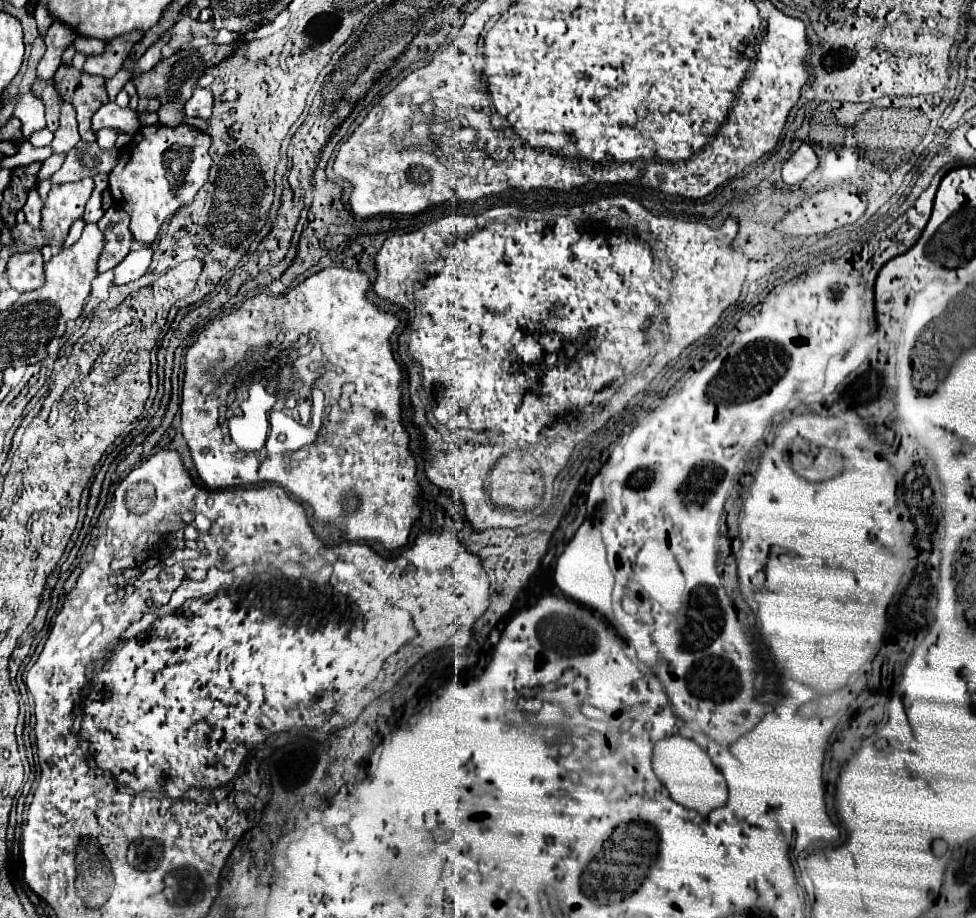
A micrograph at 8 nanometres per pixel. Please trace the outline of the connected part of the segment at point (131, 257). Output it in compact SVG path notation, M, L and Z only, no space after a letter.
M154 245L128 253L124 257L124 261L120 265L116 265L116 269L114 269L114 285L126 285L130 281L140 279L150 265L152 253L154 253Z

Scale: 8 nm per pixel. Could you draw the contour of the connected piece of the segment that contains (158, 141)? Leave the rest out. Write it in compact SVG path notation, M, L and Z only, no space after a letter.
M186 123L178 127L142 127L120 151L118 165L110 173L110 193L114 205L130 215L134 243L152 245L162 225L182 207L190 205L198 189L208 181L212 157L208 153L212 137Z

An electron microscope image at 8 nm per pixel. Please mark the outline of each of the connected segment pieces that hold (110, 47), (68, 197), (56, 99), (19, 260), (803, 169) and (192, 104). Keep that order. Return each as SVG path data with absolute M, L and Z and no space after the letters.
M126 33L124 37L114 37L114 41L106 43L104 53L88 55L84 63L84 71L90 75L100 75L104 79L116 75L122 69L124 59L130 55L132 47L144 37L144 33Z
M82 179L68 185L52 185L42 209L40 223L40 237L44 243L56 247L64 243L70 225L84 213L92 189L92 179Z
M46 85L44 93L42 93L42 101L44 101L44 107L46 107L46 127L54 133L58 129L58 115L60 115L62 99L52 85Z
M40 251L12 255L6 265L6 277L18 293L42 287L44 285L44 261L42 261Z
M802 143L792 155L790 159L784 163L782 167L782 181L786 185L794 185L802 179L806 179L808 173L812 173L818 167L818 157L812 151L812 147L808 143Z
M196 87L192 97L184 105L184 113L186 113L186 117L210 119L210 115L212 115L212 91Z

